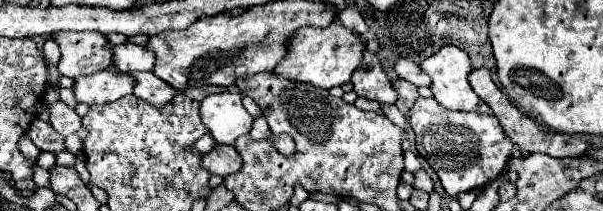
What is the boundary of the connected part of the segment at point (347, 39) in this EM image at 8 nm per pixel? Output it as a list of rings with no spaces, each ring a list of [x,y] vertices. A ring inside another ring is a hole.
[[[329,24],[327,28],[299,28],[293,32],[287,40],[287,54],[279,60],[279,64],[273,68],[273,74],[283,76],[293,82],[305,82],[313,84],[317,88],[333,88],[343,86],[351,80],[353,70],[359,66],[363,58],[365,44],[361,38],[345,28],[343,24]]]

